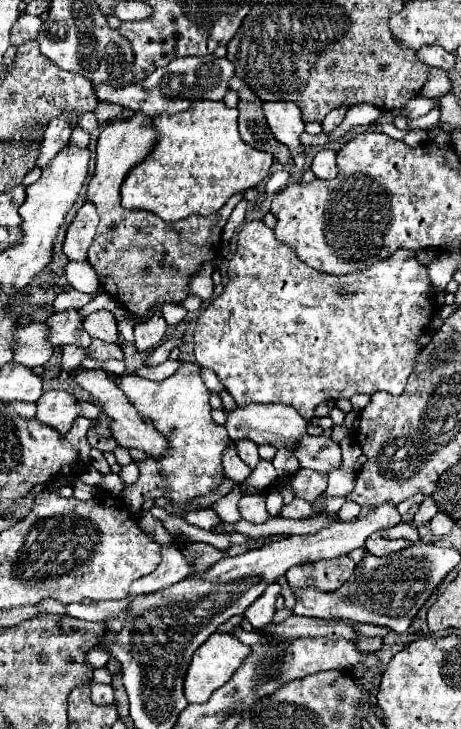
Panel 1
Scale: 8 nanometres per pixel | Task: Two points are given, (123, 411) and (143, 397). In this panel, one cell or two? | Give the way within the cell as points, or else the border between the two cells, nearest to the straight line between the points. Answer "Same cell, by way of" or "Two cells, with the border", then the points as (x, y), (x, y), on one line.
Two cells, with the border (117, 379), (118, 387), (126, 396), (126, 399), (132, 405), (135, 405), (136, 409), (144, 417), (151, 419), (154, 429), (162, 433)

